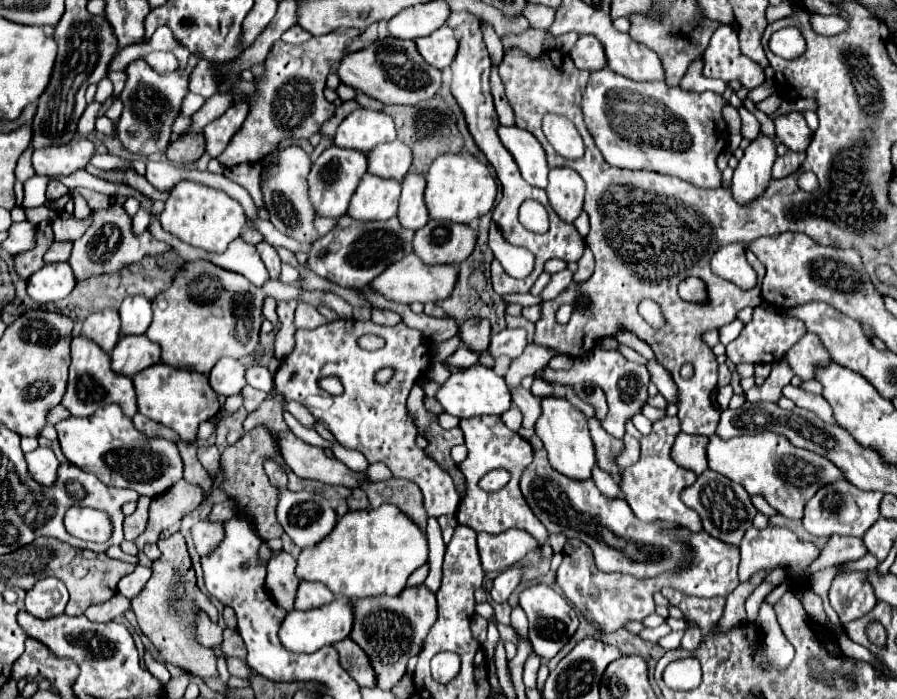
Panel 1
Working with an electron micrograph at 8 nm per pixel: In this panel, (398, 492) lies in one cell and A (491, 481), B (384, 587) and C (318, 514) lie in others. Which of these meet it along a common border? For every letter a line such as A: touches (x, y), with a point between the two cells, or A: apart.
A: apart
B: touches (402, 513)
C: apart

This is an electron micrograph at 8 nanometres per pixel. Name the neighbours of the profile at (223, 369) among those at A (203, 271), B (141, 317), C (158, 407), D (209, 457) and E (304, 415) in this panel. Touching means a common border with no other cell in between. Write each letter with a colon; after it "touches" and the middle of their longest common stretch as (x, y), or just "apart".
A: touches (223, 357)
B: apart
C: touches (211, 387)
D: apart
E: apart

